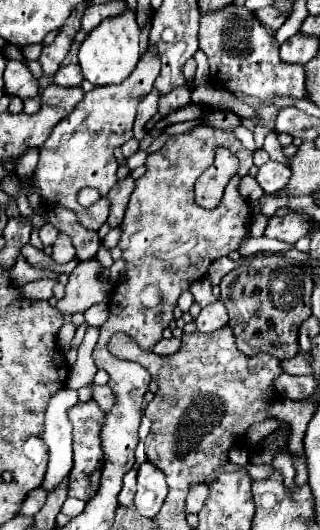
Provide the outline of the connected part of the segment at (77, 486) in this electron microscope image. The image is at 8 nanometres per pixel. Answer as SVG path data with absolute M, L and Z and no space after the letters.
M78 402L70 410L70 420L73 425L73 468L70 472L70 488L68 496L90 500L98 490L98 478L100 478L100 466L102 466L102 448L100 448L100 426L104 424L104 412L98 408L96 402Z

